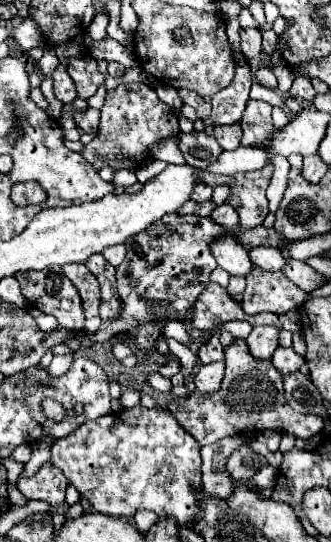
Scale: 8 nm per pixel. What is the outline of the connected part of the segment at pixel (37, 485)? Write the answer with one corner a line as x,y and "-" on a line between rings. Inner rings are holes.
44,463
34,477
18,477
16,485
26,499
44,499
56,507
64,503
68,479
56,465

